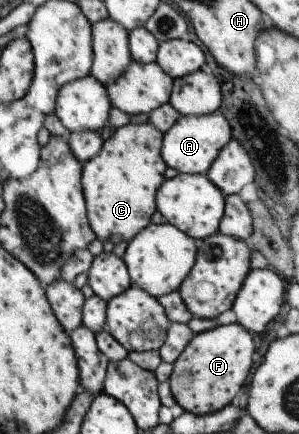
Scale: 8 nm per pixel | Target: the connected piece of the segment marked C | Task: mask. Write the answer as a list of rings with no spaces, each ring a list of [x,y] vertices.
[[[126,124],[103,143],[100,153],[82,168],[82,192],[86,216],[96,239],[113,244],[129,242],[148,224],[157,211],[156,196],[165,182],[167,166],[161,156],[163,133],[147,124]]]

